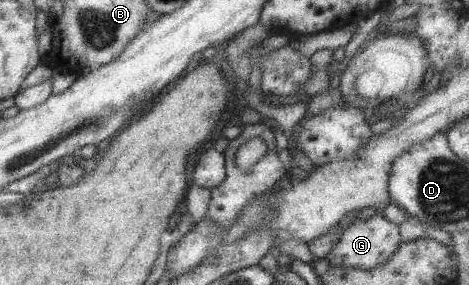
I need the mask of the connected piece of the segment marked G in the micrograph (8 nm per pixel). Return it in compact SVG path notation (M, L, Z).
M375 214L366 219L356 218L353 222L340 229L339 240L324 257L331 266L371 269L387 261L393 255L399 243L401 243L399 225L389 222L380 214Z

